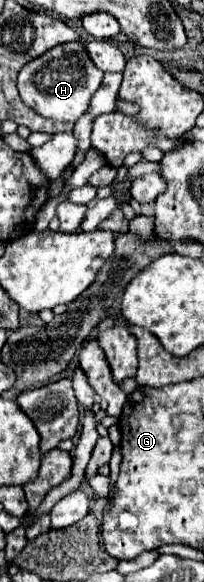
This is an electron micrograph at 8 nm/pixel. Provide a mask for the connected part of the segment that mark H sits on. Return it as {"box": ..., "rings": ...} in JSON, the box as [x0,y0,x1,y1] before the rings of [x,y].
{"box":[18,43,104,121],"rings":[[[66,43],[24,65],[18,75],[18,91],[22,101],[42,117],[76,121],[88,111],[90,97],[100,87],[102,75],[104,73],[92,63],[84,43]]]}

